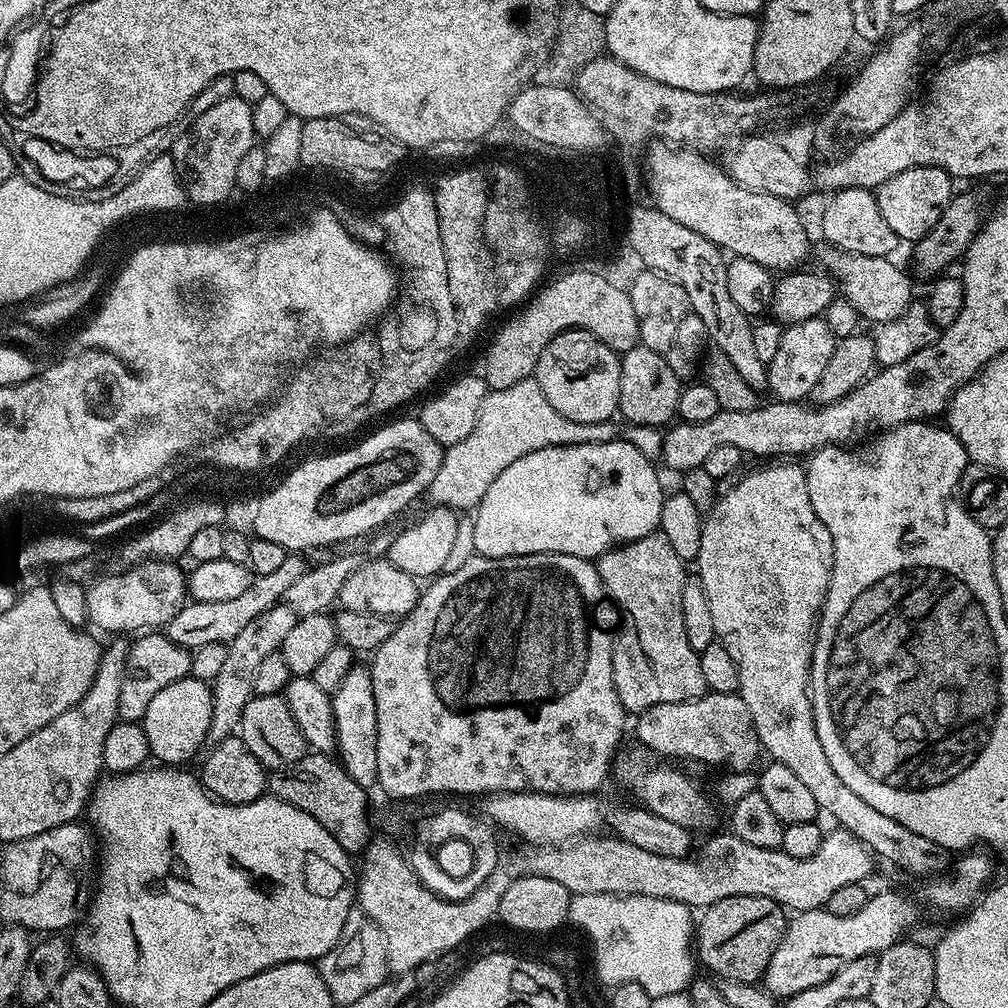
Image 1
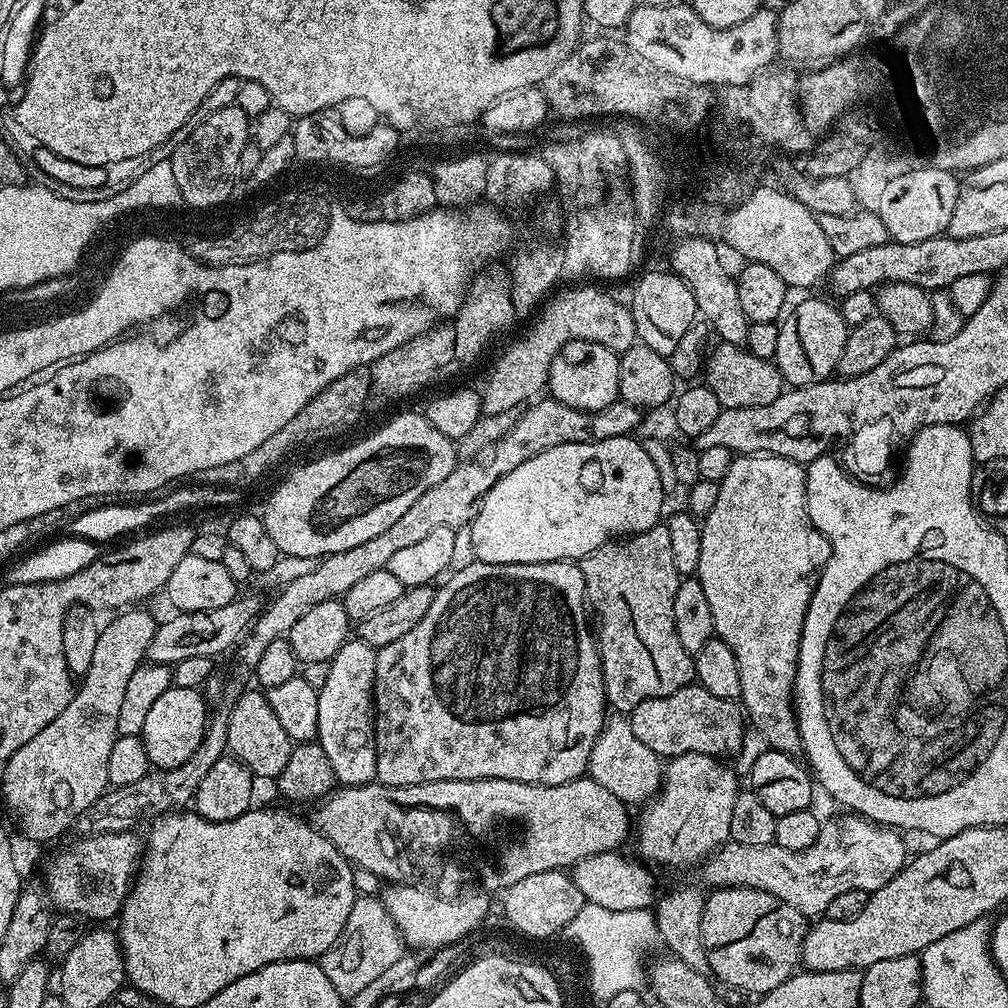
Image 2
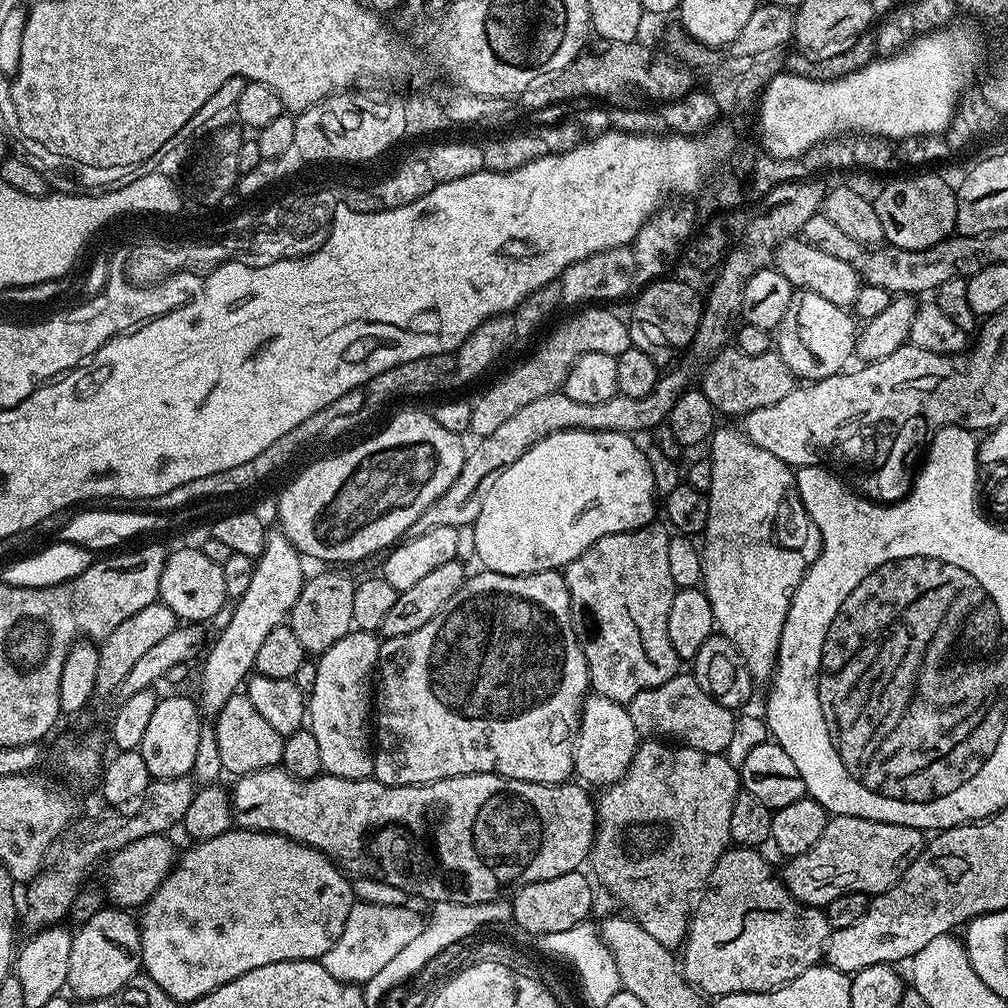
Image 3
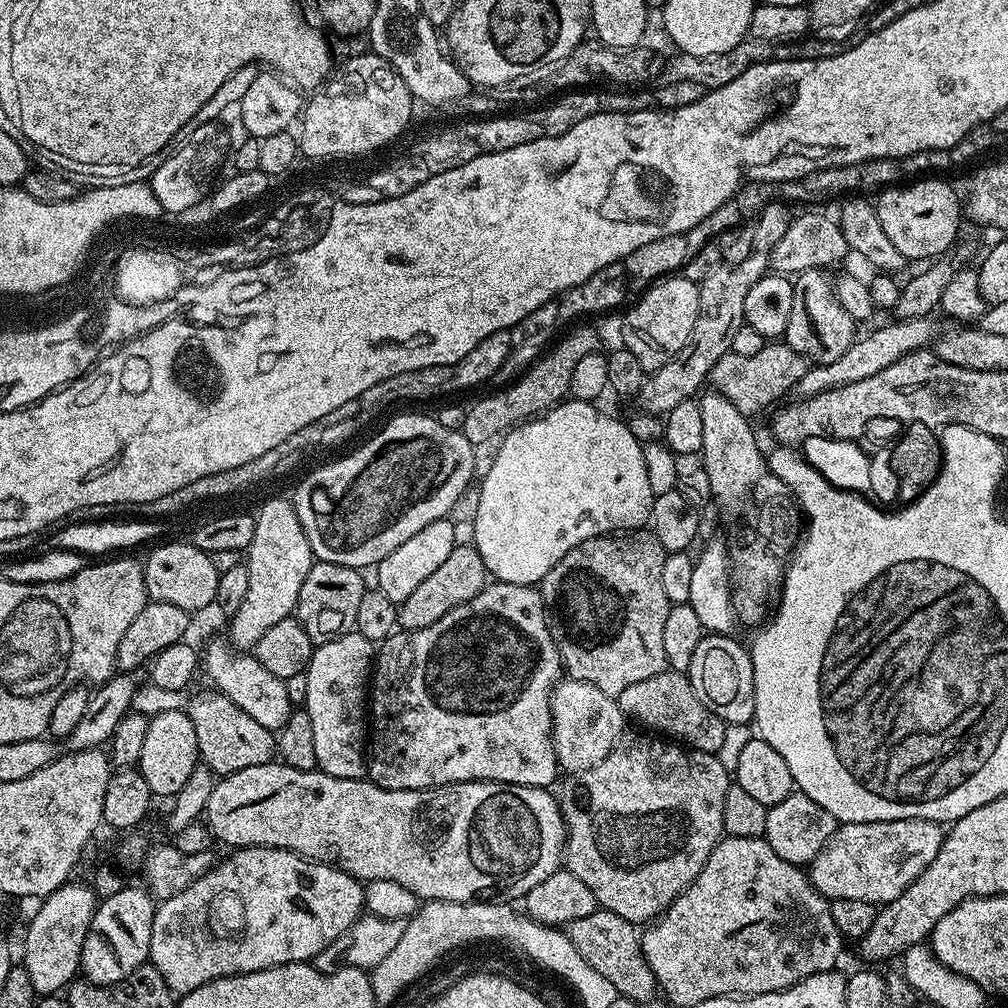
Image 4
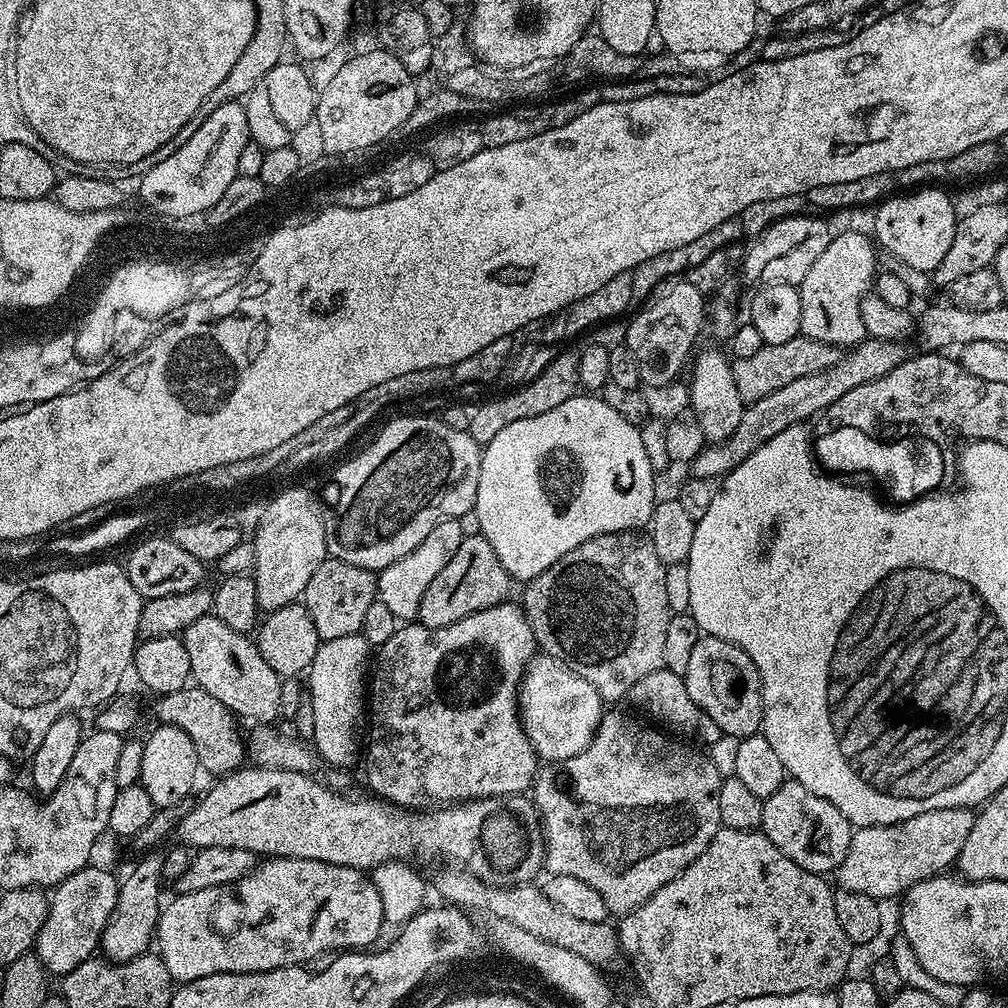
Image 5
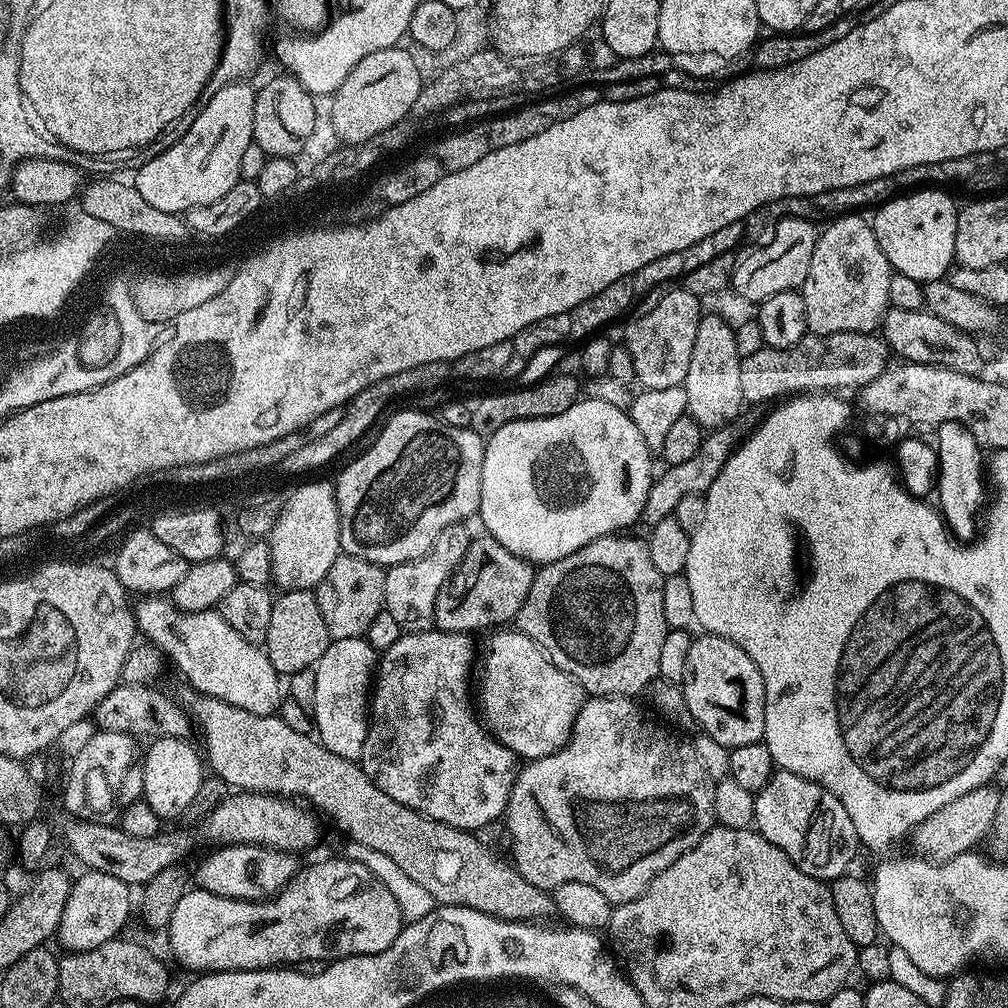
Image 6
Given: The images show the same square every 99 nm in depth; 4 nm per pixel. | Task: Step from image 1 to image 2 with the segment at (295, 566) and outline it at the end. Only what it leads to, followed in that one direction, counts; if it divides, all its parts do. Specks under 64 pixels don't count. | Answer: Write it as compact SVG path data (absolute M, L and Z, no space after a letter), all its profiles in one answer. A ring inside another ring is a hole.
M244 596L230 601L218 610L205 612L176 612L168 621L157 623L156 633L148 647L147 659L154 664L176 665L186 658L199 656L218 657L219 652L235 649L252 627L253 620L262 611L262 600L256 596Z

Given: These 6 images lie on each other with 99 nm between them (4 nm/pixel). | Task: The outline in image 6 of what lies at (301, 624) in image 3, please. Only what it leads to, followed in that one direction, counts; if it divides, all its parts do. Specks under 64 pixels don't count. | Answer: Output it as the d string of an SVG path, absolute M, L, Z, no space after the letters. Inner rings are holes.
M341 554L334 566L326 570L326 578L322 578L314 591L318 606L322 609L322 618L326 618L326 630L332 640L367 637L370 622L374 622L374 618L378 618L378 614L384 611L386 571L374 562Z

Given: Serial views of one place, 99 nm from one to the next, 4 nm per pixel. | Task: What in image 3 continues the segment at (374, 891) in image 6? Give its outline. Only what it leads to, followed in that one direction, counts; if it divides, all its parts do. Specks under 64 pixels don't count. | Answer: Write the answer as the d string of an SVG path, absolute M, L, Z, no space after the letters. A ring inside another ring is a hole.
M238 827L191 847L138 916L143 971L170 998L177 1002L197 1000L234 978L242 978L242 974L250 974L250 970L258 970L258 966L274 962L319 961L338 942L354 903L352 880L323 852L273 832L247 832Z

